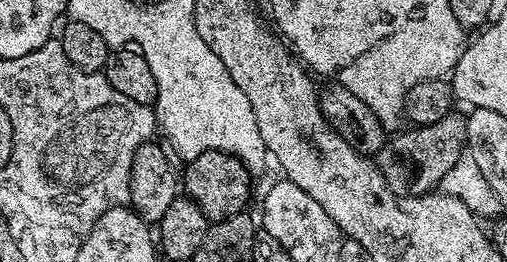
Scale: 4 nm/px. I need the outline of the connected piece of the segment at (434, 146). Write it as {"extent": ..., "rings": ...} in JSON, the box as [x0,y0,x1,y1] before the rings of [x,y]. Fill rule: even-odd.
{"extent":[375,111,467,195],"rings":[[[450,111],[437,123],[409,127],[406,133],[400,133],[393,135],[398,137],[390,136],[375,158],[377,170],[385,176],[389,189],[398,195],[434,192],[447,171],[451,171],[451,167],[463,159],[467,149],[465,117],[457,114],[457,111]]]}

